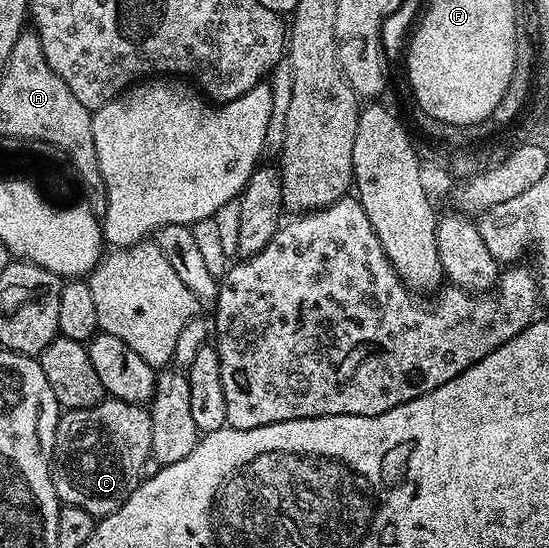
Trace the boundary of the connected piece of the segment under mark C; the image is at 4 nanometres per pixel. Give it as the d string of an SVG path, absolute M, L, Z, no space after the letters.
M107 397L96 406L67 410L59 417L54 441L54 454L50 458L50 475L59 503L93 514L101 520L106 515L116 512L128 496L142 481L140 467L150 456L152 444L152 420L145 405L136 402L121 402L118 398Z

